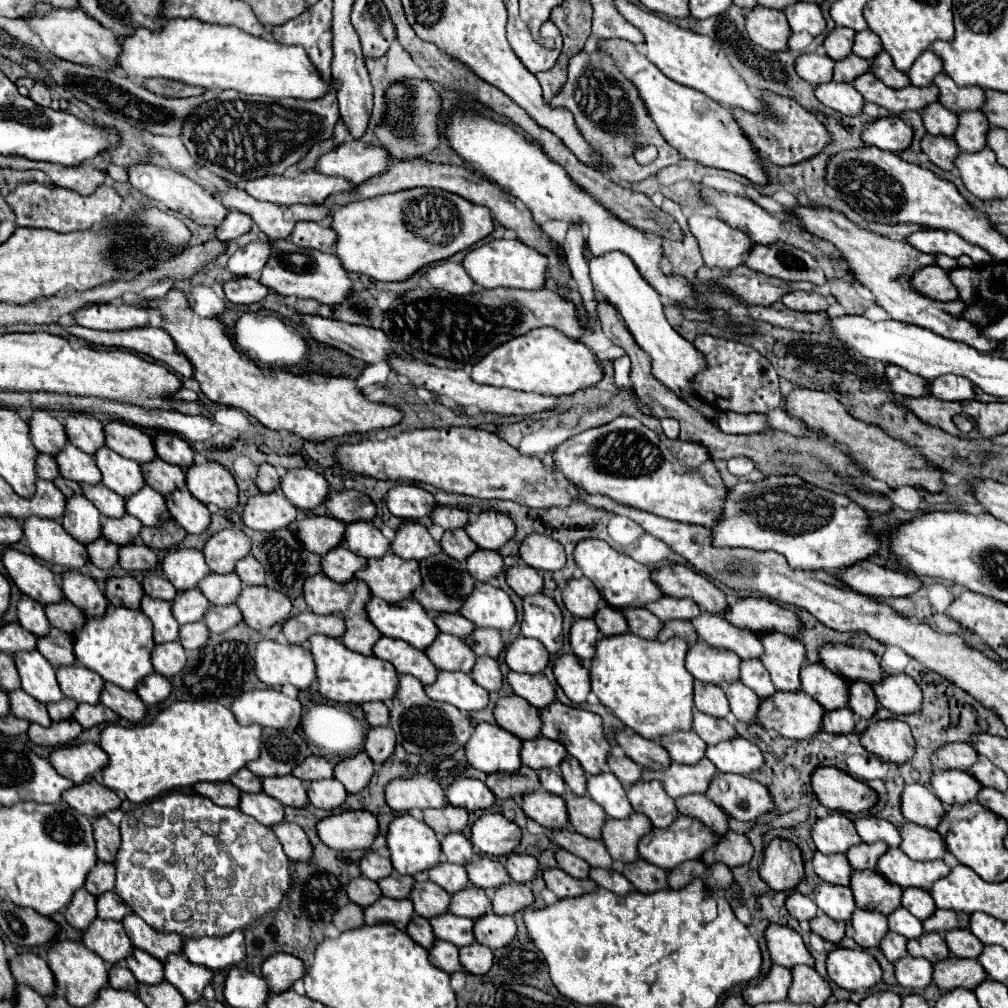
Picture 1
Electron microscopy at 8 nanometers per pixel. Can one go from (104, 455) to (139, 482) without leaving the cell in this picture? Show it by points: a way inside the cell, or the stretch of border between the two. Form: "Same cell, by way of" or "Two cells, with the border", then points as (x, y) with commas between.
Same cell, by way of (108, 463), (134, 481)

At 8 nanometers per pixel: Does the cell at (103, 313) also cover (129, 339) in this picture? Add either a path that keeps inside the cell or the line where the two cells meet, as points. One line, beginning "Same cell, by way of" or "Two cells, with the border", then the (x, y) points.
Two cells, with the border (74, 324), (84, 326), (85, 328), (90, 328), (93, 330), (109, 332), (132, 330), (135, 328), (146, 328), (149, 326)

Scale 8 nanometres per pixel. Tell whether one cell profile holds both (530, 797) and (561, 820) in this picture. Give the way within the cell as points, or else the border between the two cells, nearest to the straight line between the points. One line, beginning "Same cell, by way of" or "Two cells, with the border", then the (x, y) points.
Same cell, by way of (547, 811)

